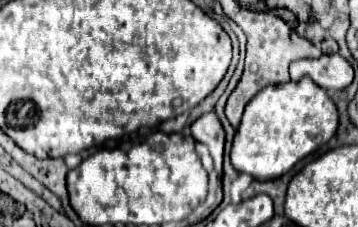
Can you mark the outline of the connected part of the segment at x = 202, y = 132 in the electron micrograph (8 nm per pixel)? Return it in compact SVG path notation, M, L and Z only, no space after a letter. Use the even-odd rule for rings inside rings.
M214 112L200 116L196 122L190 124L192 138L204 144L214 160L214 170L222 172L222 154L224 154L224 128Z

